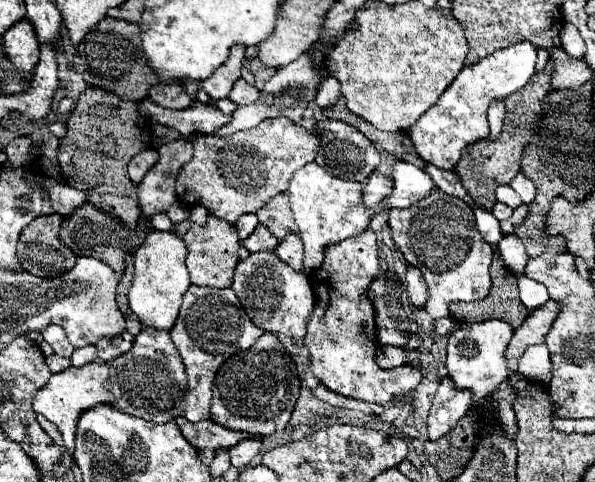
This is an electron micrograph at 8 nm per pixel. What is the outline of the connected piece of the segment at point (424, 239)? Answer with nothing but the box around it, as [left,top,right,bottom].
[388,193,492,319]

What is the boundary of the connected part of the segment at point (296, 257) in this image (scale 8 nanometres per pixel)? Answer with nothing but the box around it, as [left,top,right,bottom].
[274,233,304,271]

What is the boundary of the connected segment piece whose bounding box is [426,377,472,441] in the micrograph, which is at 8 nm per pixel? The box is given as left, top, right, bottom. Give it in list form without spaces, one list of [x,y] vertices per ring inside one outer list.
[[[444,377],[440,381],[440,387],[432,399],[432,407],[428,413],[428,439],[436,441],[442,435],[446,435],[470,409],[470,393],[456,391],[452,387],[450,377]]]

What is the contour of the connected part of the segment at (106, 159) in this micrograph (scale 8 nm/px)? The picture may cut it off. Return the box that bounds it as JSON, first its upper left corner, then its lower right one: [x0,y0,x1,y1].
[56,87,150,227]

